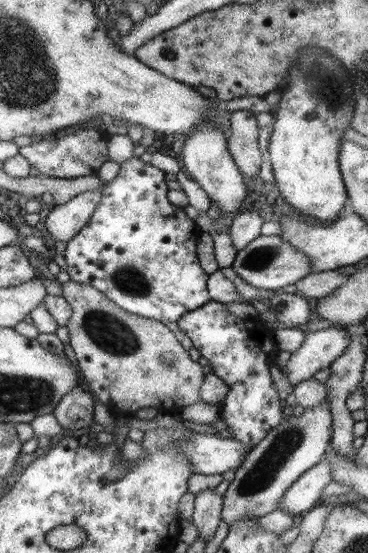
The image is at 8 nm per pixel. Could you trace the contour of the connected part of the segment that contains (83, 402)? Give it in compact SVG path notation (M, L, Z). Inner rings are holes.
M77 386L54 410L54 417L63 429L82 429L90 427L93 423L94 404L96 399L85 386Z

